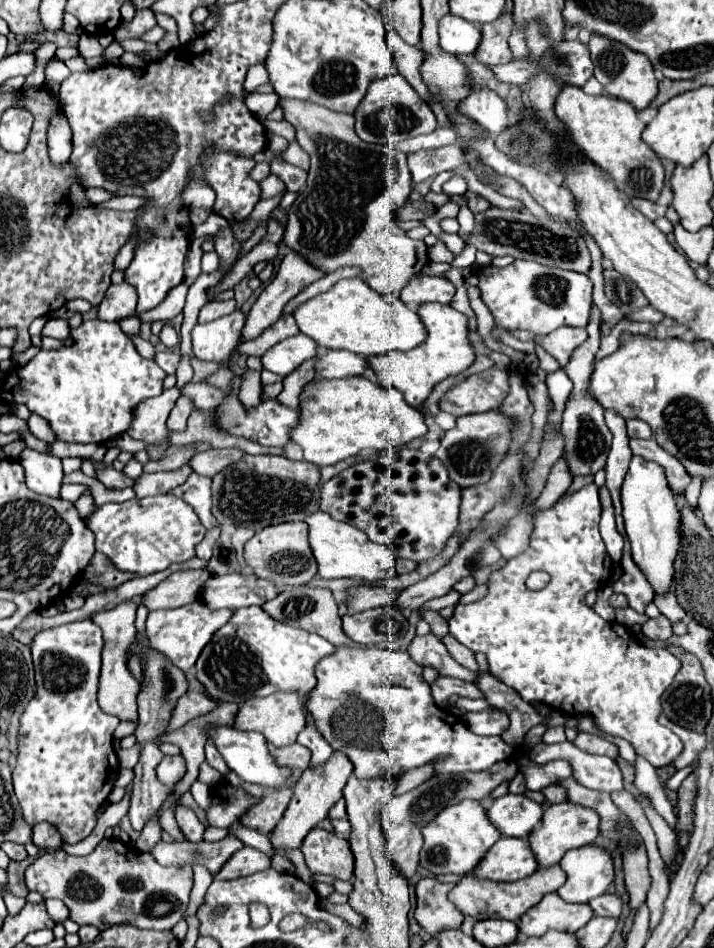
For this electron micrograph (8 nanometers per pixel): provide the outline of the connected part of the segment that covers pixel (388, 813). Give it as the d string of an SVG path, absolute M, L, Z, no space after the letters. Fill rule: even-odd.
M504 760L492 766L492 770L484 772L466 772L466 774L444 774L438 778L426 780L422 786L402 794L394 796L382 810L382 828L384 828L384 838L386 838L386 856L390 864L404 876L412 878L416 874L418 862L420 862L420 848L424 844L424 838L420 834L422 826L426 826L440 810L444 810L448 804L458 804L466 798L476 798L476 800L486 800L490 792L504 780L512 780L516 776L516 762L514 760Z

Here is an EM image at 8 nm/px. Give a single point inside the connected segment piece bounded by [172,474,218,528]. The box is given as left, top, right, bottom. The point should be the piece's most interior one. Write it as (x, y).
(196, 491)

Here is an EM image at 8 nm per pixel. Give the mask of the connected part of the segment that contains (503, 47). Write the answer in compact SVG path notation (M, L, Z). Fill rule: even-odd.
M504 12L498 20L482 26L482 42L476 50L476 60L484 66L490 64L508 64L512 52L508 46L508 36L512 30L512 14Z

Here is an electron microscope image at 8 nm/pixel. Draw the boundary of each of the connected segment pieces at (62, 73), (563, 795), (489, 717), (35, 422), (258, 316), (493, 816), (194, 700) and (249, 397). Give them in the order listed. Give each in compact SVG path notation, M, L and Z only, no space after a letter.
M59 59L50 62L45 69L45 78L47 81L52 80L62 83L70 74L71 71L64 62Z
M550 786L550 788L546 788L544 790L544 794L546 794L546 798L548 798L548 802L564 802L564 800L568 800L568 792L566 792L566 788L562 788L562 786Z
M486 708L482 712L466 712L464 722L466 726L470 724L470 730L480 736L501 735L510 726L508 714L498 708Z
M32 412L30 418L28 418L28 428L30 428L30 432L32 432L36 438L40 438L40 440L44 440L44 442L52 442L52 440L54 440L54 434L52 434L48 422L46 422L44 418L40 418L38 414L34 414L34 412Z
M288 252L288 254L284 256L282 264L280 264L280 270L278 270L276 278L262 290L262 294L260 294L258 300L254 302L254 306L252 306L248 318L246 318L246 326L244 326L244 330L242 330L240 342L252 340L252 338L260 336L266 328L270 328L270 326L282 316L284 306L286 306L296 294L300 294L308 284L312 284L312 282L316 282L316 280L320 280L320 278L322 278L322 272L320 272L320 270L316 270L312 264L308 264L304 258L300 258L296 252Z
M512 794L494 800L488 808L488 818L502 832L502 836L514 834L514 838L526 838L540 822L542 814L544 808L538 802Z
M188 690L184 696L180 696L178 706L176 706L174 714L172 714L172 722L170 722L170 728L168 730L174 730L174 728L184 726L192 718L214 710L214 706L216 706L216 702L210 700L206 694L198 694L194 690Z
M254 370L244 372L244 382L238 392L238 400L244 404L246 410L260 404L260 372Z

